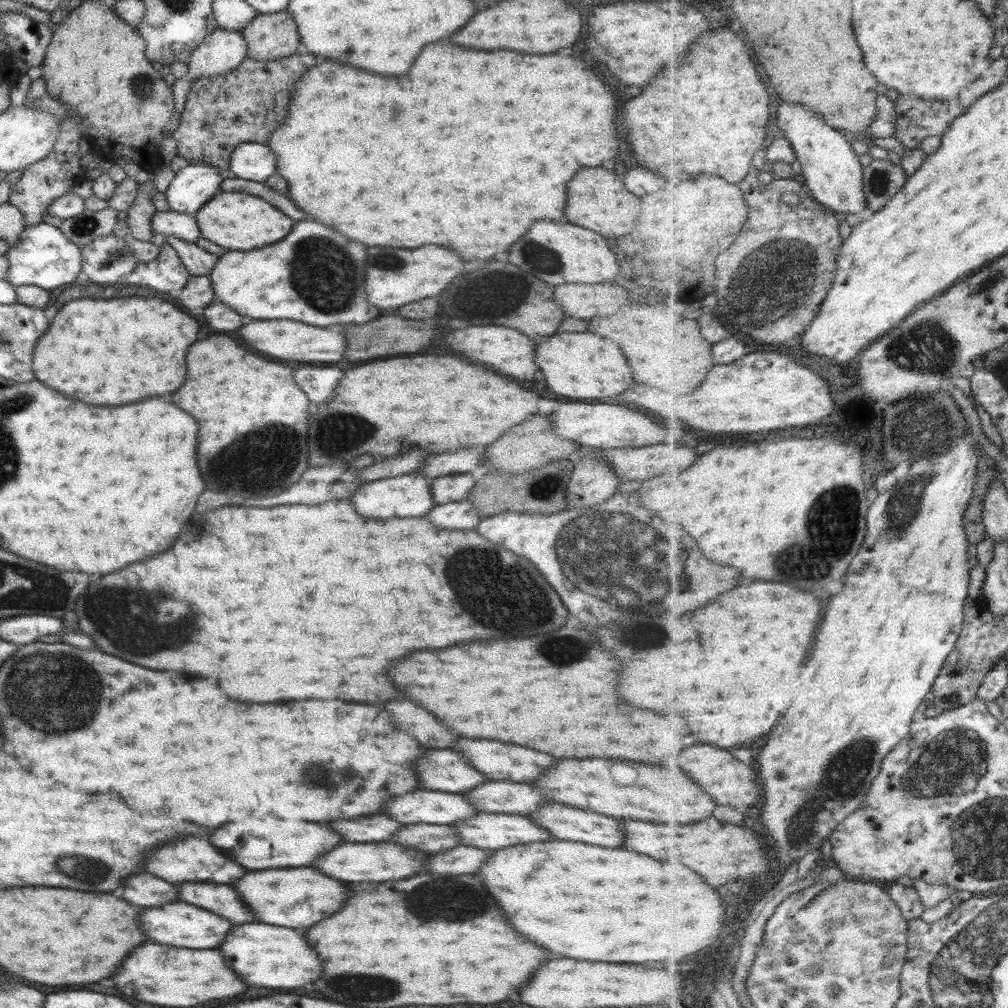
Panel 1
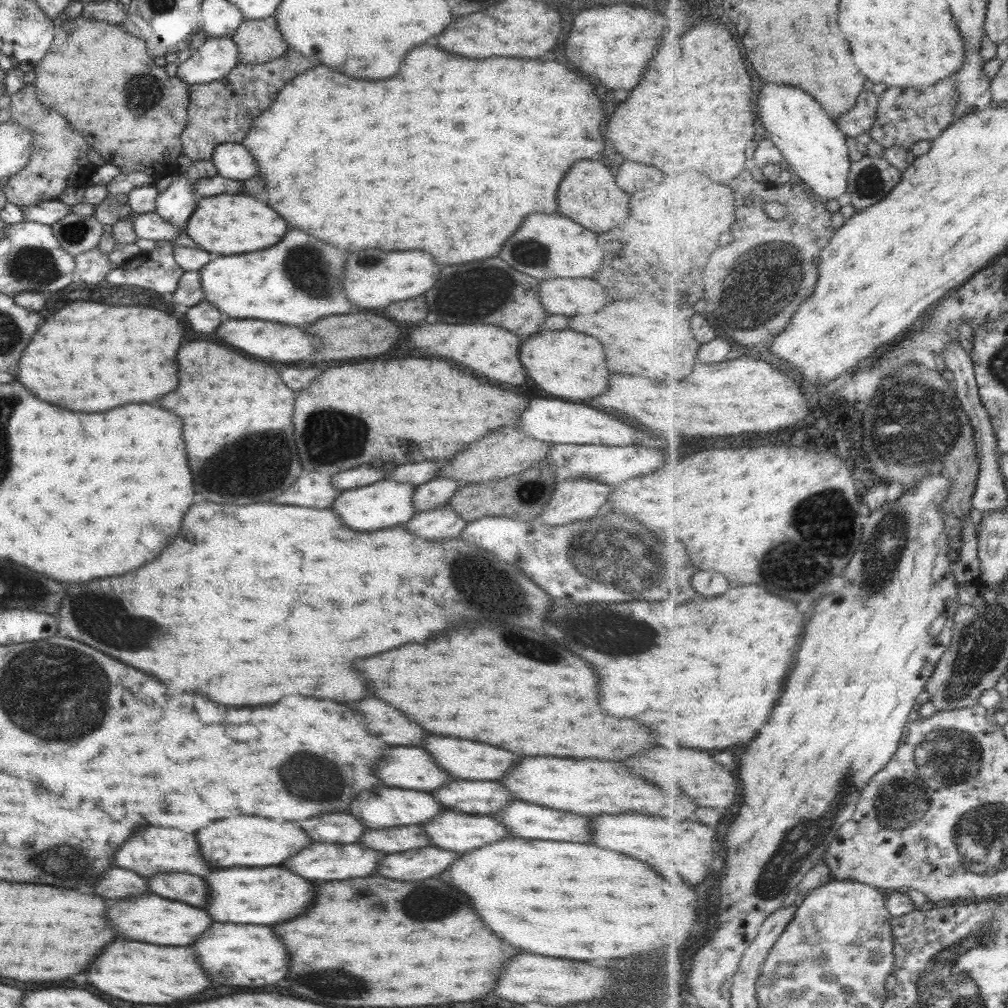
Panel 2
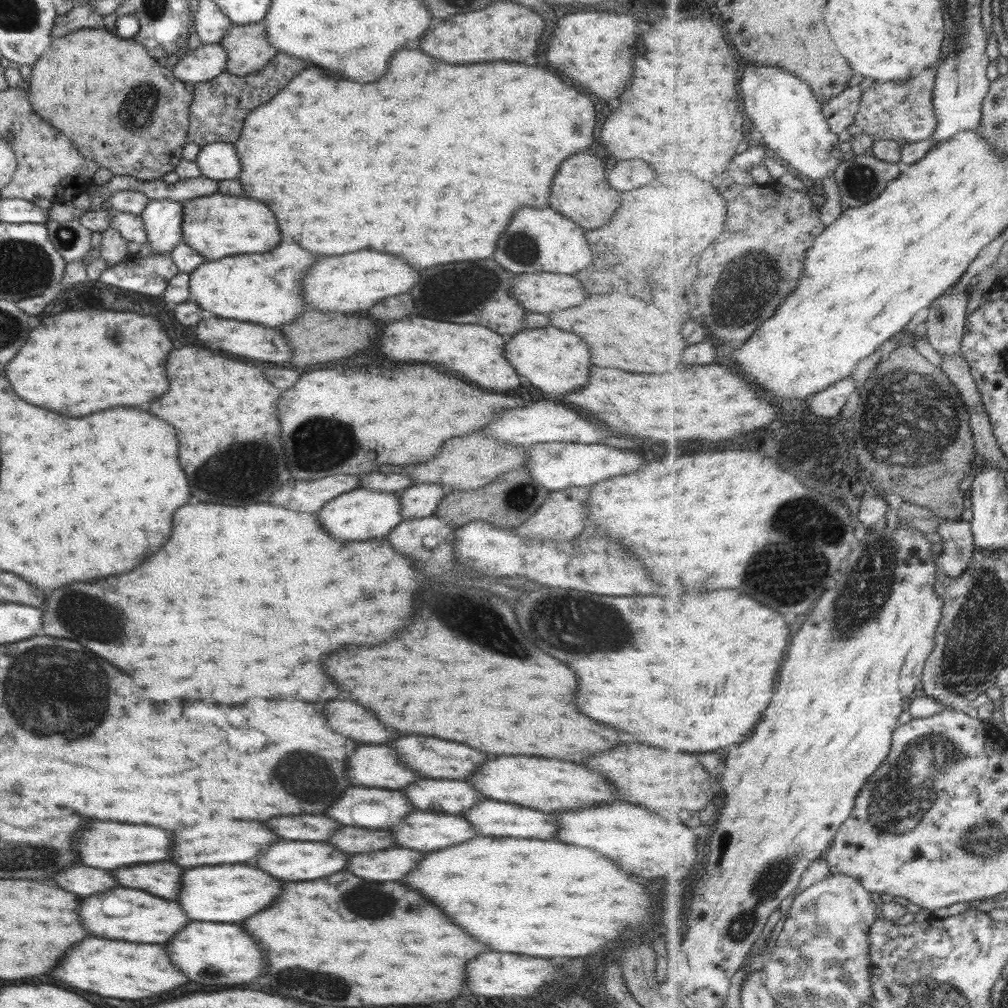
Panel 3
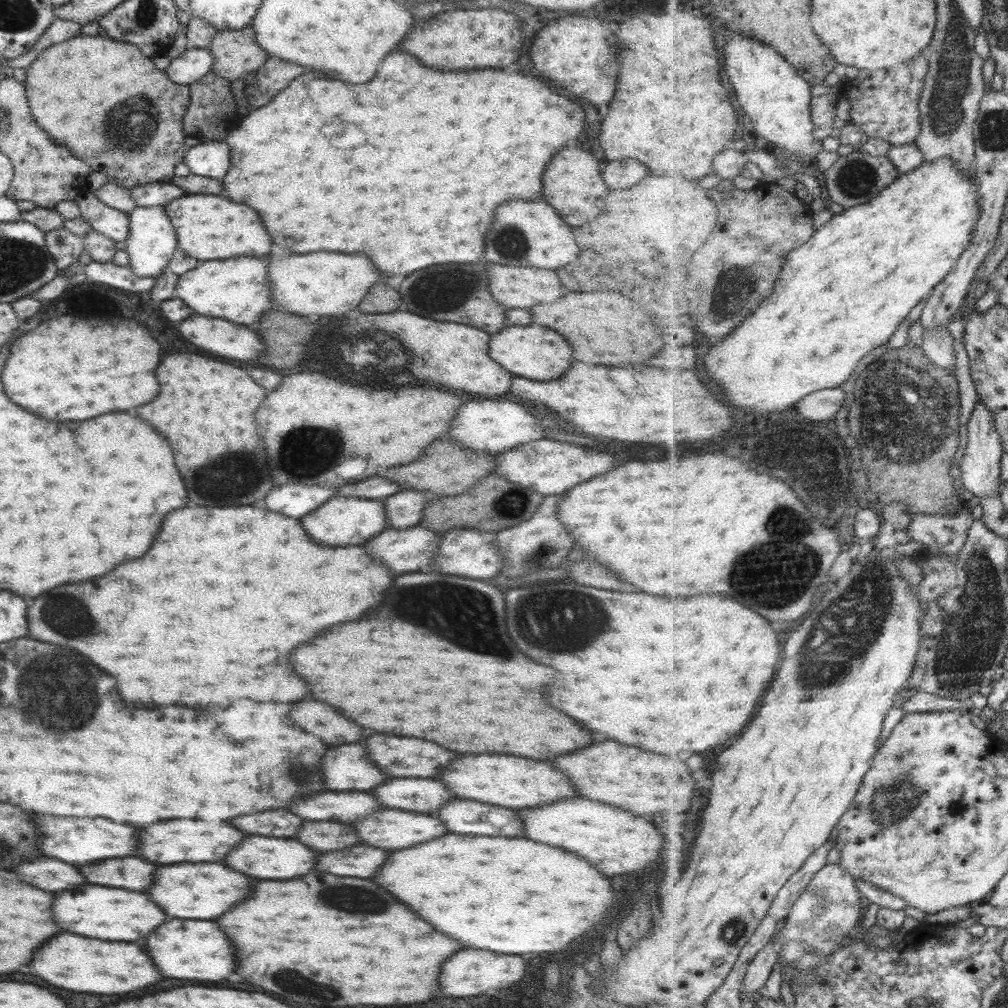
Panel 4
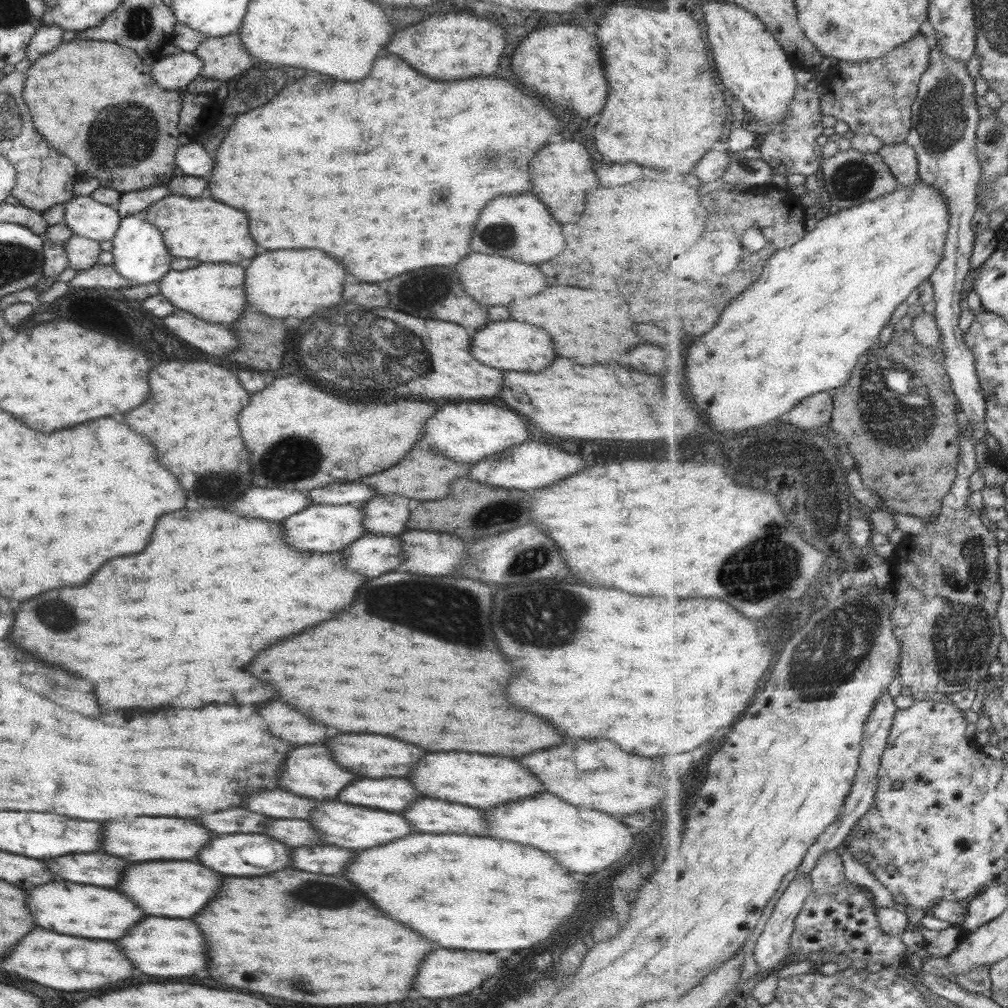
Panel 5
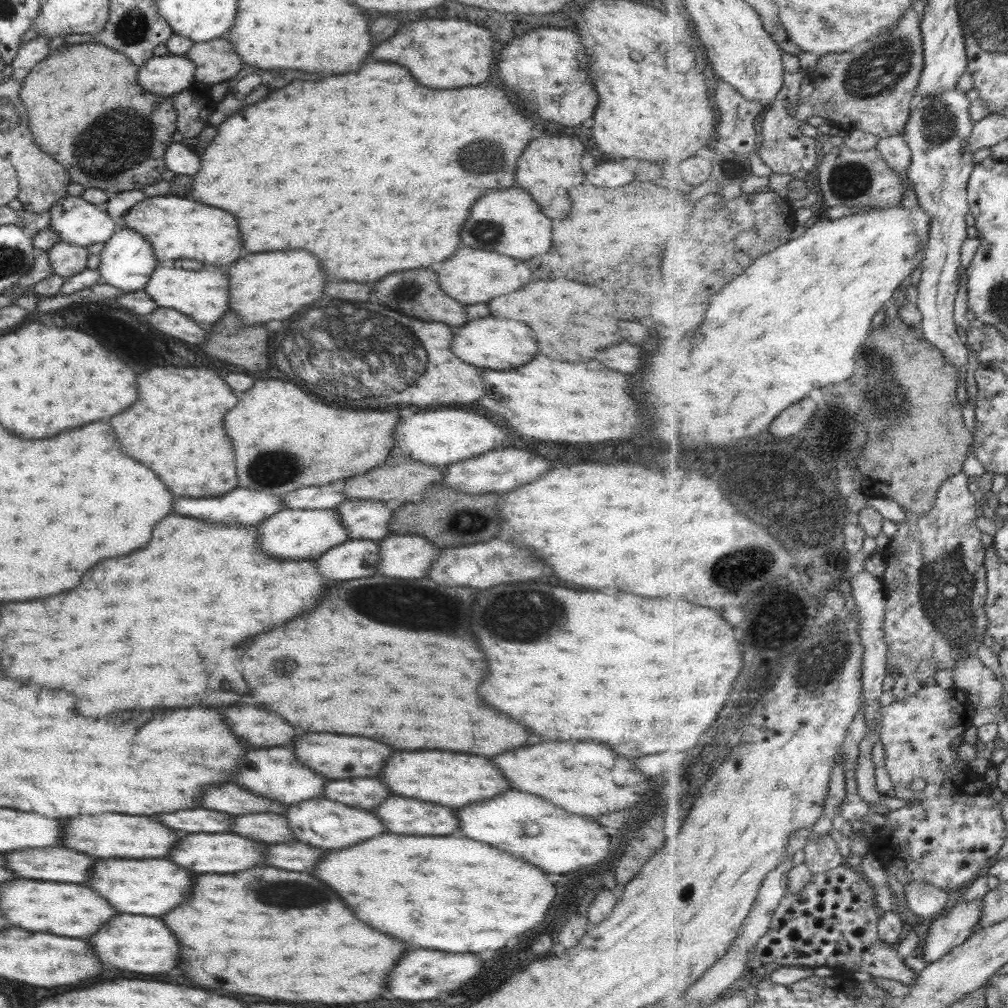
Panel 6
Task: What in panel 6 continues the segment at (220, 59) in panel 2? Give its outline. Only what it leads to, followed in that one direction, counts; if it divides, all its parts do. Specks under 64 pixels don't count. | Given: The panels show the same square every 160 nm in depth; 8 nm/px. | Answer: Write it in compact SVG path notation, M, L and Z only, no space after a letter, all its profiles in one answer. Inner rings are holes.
M155 56L138 67L136 83L151 94L169 97L194 82L194 70L185 56Z

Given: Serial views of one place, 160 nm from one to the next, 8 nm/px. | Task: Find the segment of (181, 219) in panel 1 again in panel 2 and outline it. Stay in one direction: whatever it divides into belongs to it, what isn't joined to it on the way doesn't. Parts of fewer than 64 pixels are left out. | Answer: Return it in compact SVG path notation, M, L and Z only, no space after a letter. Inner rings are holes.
M154 211L134 214L130 221L135 236L141 240L168 241L178 236L182 231L159 218Z

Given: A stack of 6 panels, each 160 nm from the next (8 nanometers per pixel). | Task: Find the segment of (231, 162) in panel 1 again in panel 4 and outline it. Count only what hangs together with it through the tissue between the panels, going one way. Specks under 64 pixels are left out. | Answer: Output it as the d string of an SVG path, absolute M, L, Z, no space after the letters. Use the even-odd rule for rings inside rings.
M201 141L184 152L183 160L191 174L217 179L227 172L227 146L223 141Z

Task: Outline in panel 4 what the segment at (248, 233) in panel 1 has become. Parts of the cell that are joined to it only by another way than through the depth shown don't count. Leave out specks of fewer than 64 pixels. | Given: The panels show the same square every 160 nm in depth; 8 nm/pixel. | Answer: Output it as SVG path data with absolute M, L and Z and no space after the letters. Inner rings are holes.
M193 194L175 198L162 207L175 231L178 248L185 256L200 261L225 260L233 256L263 256L271 240L263 230L257 214L243 206L217 196Z

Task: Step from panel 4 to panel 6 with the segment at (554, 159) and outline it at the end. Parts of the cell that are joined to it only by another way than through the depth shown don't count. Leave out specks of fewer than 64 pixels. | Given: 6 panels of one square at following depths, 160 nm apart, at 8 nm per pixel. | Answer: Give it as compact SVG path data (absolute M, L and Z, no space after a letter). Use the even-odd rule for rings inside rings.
M549 136L549 138L531 140L515 162L517 186L521 186L525 192L529 192L531 198L539 204L541 212L551 220L561 220L567 214L567 210L569 210L567 188L583 182L583 174L579 168L581 154L583 154L583 146L579 144L577 138L565 138L565 136L551 138Z

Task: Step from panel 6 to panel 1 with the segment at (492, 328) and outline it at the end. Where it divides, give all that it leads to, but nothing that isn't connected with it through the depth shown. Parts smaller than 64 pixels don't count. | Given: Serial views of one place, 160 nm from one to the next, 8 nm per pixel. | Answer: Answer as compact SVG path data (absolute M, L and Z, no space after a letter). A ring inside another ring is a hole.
M589 332L553 334L535 346L535 366L551 392L571 400L613 400L627 386L633 384L625 358L611 340L597 338Z

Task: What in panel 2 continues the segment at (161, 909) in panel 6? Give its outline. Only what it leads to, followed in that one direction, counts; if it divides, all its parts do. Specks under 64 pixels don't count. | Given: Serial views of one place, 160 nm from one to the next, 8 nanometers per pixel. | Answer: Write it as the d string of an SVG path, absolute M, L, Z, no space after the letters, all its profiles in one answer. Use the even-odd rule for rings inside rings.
M277 866L213 870L203 876L203 882L207 884L207 902L203 910L211 920L229 924L271 926L275 922L283 922L295 914L303 914L313 894L313 886L307 880Z

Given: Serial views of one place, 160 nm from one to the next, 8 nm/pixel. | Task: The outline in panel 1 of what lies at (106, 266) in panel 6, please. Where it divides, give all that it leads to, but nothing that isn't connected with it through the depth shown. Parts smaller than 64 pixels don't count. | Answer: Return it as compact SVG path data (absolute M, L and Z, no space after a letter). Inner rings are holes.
M207 162L189 163L174 173L163 193L169 211L194 216L219 191L223 179Z

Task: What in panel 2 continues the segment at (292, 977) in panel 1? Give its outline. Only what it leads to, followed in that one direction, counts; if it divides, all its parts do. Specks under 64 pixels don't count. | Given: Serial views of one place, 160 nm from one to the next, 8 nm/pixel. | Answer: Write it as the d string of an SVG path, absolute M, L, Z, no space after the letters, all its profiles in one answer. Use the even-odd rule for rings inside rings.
M213 922L191 944L191 950L195 960L201 960L201 968L211 982L219 980L227 986L265 986L277 982L287 974L287 954L267 926Z

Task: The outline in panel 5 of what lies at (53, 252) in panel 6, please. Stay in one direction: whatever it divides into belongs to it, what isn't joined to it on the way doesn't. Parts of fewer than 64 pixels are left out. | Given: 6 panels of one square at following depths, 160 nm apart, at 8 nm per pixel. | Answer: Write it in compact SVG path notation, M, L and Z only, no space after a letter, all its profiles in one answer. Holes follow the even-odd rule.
M71 235L62 245L66 267L73 270L87 270L96 264L101 250L99 243L82 236Z

